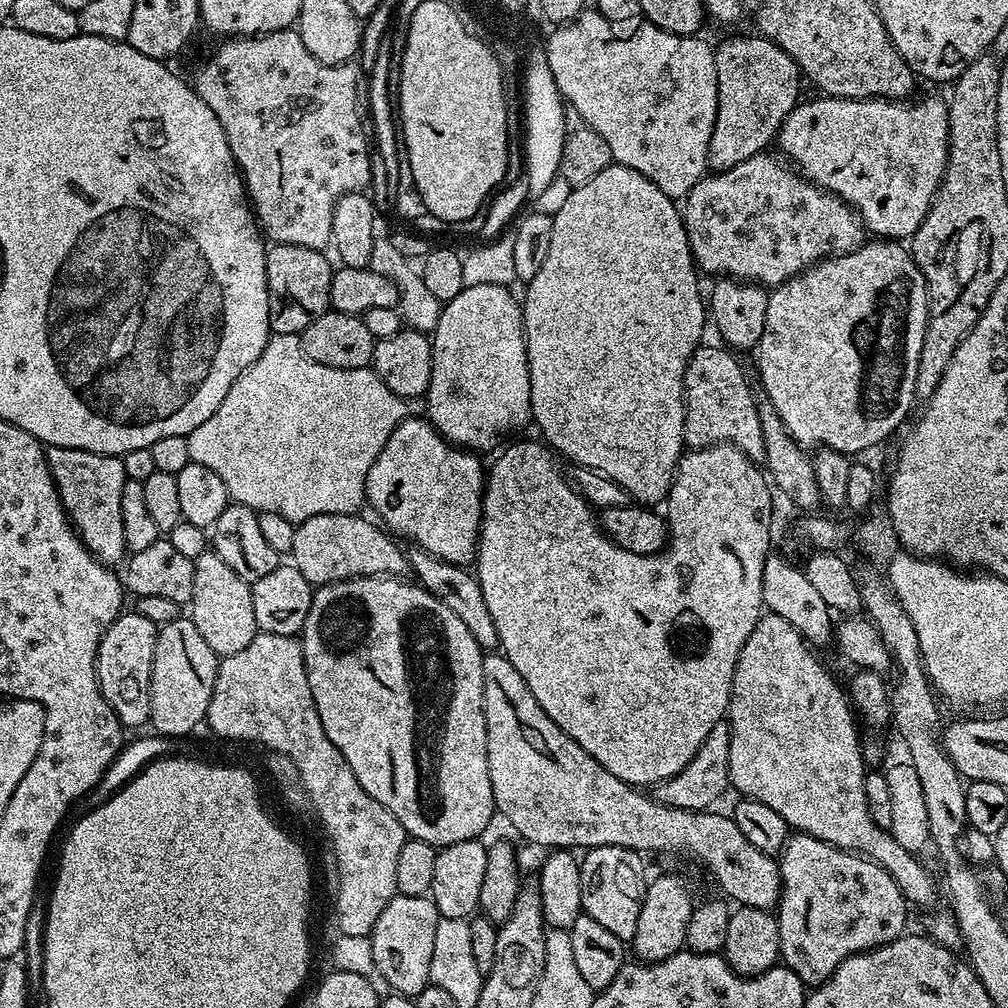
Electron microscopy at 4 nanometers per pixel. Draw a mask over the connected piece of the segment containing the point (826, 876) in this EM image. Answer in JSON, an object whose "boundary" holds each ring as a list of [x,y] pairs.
{"boundary":[[[792,834],[788,837],[788,842],[784,846],[784,851],[779,853],[778,861],[781,872],[781,894],[778,903],[778,938],[780,939],[780,960],[783,967],[794,970],[794,974],[798,974],[798,978],[805,986],[819,986],[824,984],[834,974],[834,970],[838,970],[838,966],[842,966],[842,962],[846,958],[856,956],[860,952],[868,952],[872,948],[877,948],[883,944],[889,944],[905,935],[908,924],[908,910],[910,904],[904,898],[904,891],[898,886],[898,882],[894,882],[894,878],[890,878],[890,874],[882,866],[878,866],[867,856],[861,856],[854,852],[845,852],[843,848],[835,848],[833,844],[822,842],[813,836],[805,836],[803,834]]]}

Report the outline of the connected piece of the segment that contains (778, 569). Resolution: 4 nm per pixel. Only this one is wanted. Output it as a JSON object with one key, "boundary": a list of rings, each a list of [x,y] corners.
{"boundary":[[[770,554],[766,558],[766,566],[762,566],[762,598],[764,608],[768,612],[778,614],[802,634],[809,645],[831,645],[834,640],[834,609],[826,606],[826,601],[818,594],[818,590],[806,578],[803,567],[799,563],[791,564],[784,556]]]}

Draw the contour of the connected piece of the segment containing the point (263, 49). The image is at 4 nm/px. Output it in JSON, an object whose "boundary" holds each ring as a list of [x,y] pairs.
{"boundary":[[[295,27],[283,28],[277,32],[265,32],[263,36],[238,36],[228,38],[223,41],[224,44],[217,50],[213,56],[208,56],[196,68],[196,80],[194,79],[194,87],[196,93],[202,98],[202,102],[206,102],[206,106],[210,106],[210,110],[214,110],[214,114],[218,118],[218,122],[222,122],[222,130],[226,130],[226,138],[230,142],[230,150],[236,159],[236,165],[240,167],[240,175],[244,177],[244,186],[248,194],[248,199],[254,209],[254,215],[262,229],[263,235],[267,237],[272,244],[289,244],[290,246],[306,246],[307,248],[327,249],[332,243],[332,215],[334,214],[334,206],[336,200],[347,192],[360,192],[372,180],[372,158],[374,162],[374,152],[370,147],[370,137],[373,135],[372,118],[369,115],[368,104],[368,84],[369,77],[366,75],[365,69],[362,70],[356,65],[356,62],[346,64],[324,64],[318,58],[314,58],[314,54],[310,54],[310,50],[306,50],[306,42],[302,42],[299,31]]]}

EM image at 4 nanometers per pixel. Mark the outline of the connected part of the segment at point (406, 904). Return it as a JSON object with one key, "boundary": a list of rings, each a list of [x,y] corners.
{"boundary":[[[392,896],[372,927],[375,975],[389,984],[393,993],[415,998],[430,984],[430,958],[434,954],[434,933],[442,919],[428,896]]]}

